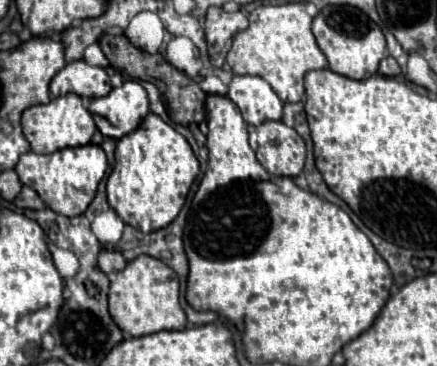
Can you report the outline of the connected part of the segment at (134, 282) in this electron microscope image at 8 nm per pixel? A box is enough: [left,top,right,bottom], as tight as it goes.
[108,255,186,337]

